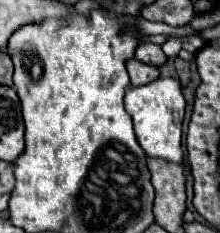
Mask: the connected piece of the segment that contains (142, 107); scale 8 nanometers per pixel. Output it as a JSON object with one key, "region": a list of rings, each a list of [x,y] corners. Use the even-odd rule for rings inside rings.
{"region":[[[167,77],[141,87],[131,87],[125,95],[125,111],[131,115],[137,141],[149,157],[165,159],[169,163],[181,165],[183,161],[181,127],[183,127],[183,115],[185,115],[185,99],[183,99],[179,81]]]}

